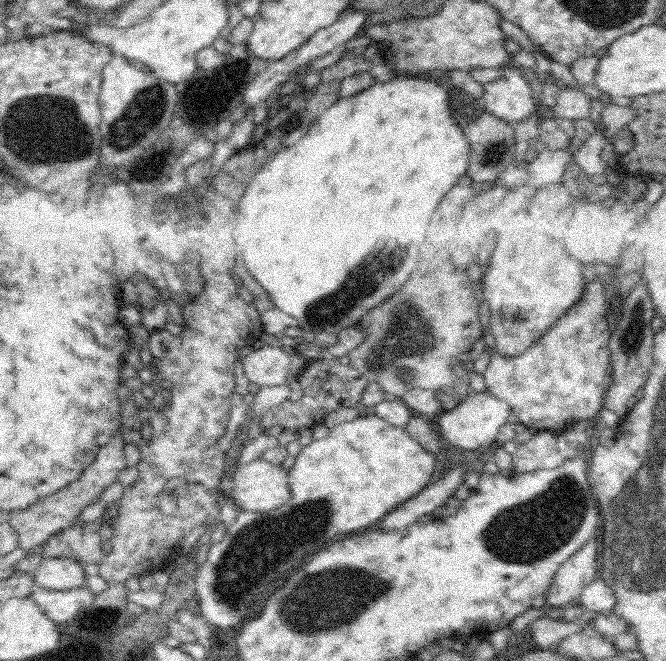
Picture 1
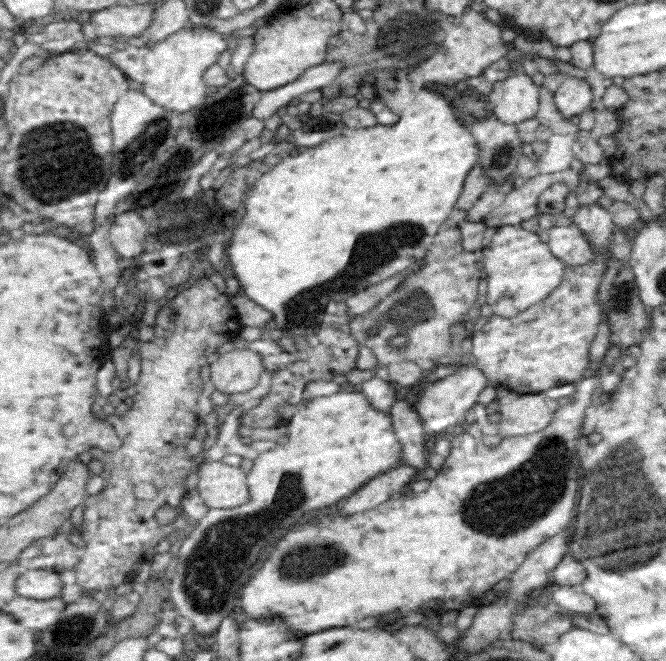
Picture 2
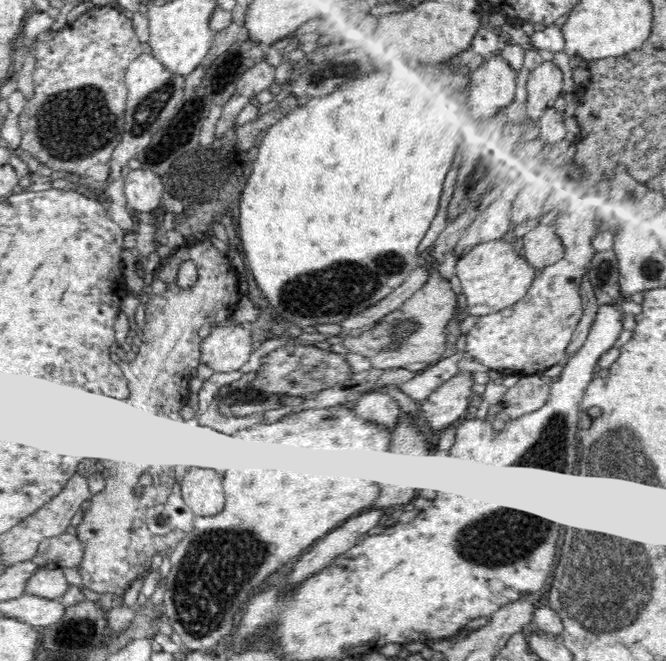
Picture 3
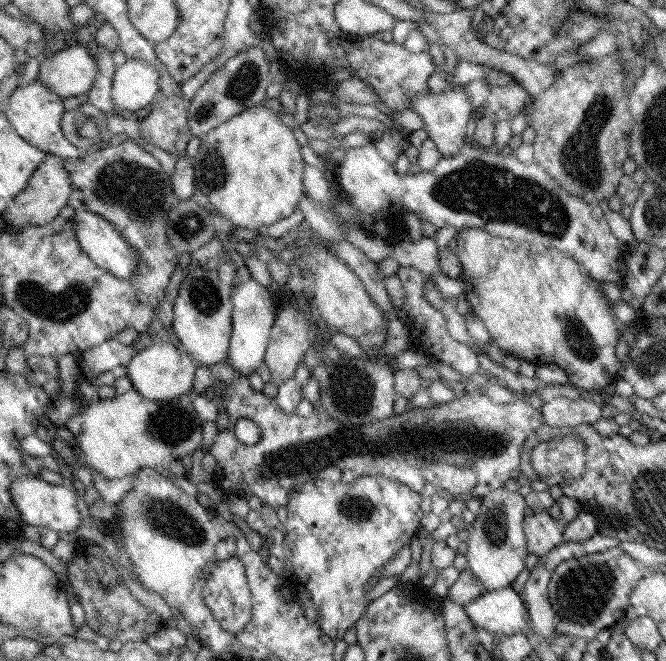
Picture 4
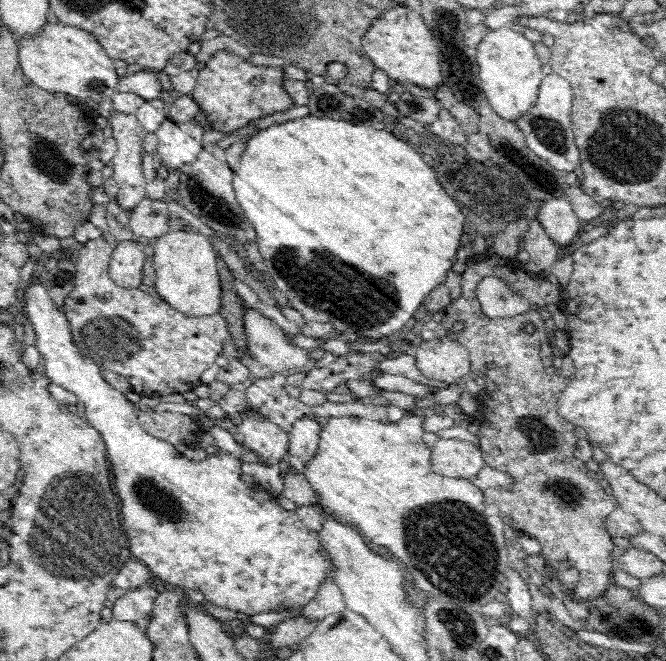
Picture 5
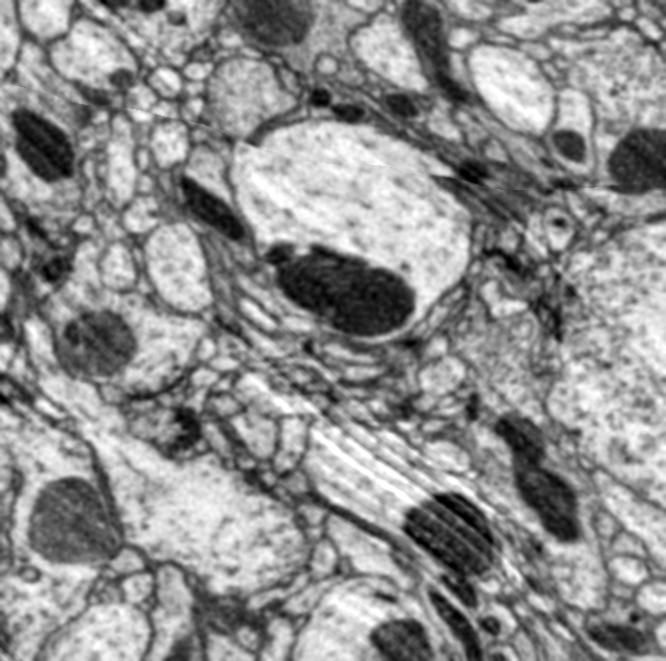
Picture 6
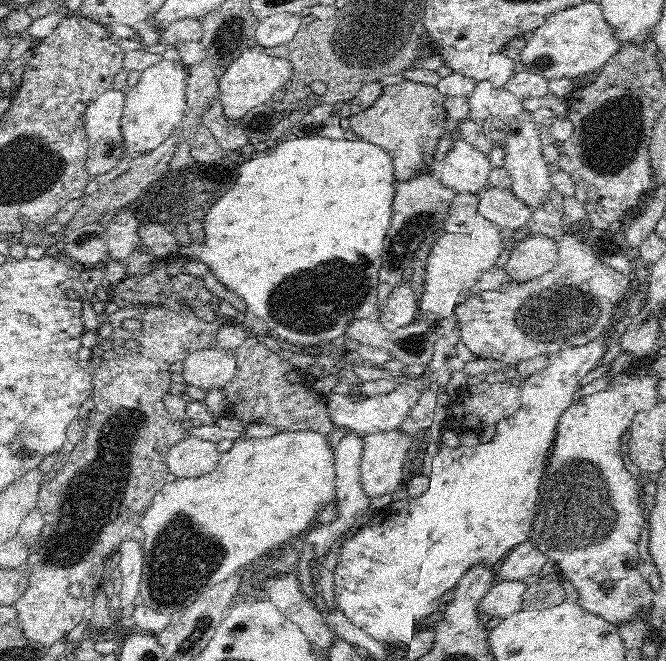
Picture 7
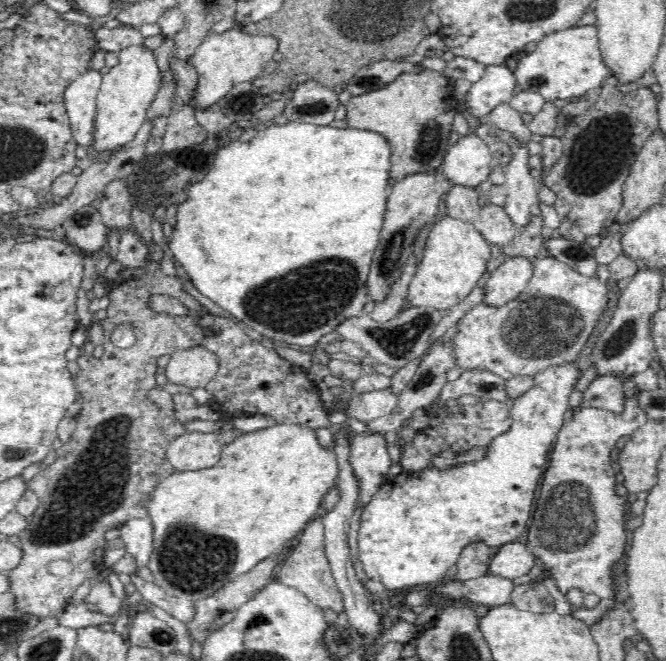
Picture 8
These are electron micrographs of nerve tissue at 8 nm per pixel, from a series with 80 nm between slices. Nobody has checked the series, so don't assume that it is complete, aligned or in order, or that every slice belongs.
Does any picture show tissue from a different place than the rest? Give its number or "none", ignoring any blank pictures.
4

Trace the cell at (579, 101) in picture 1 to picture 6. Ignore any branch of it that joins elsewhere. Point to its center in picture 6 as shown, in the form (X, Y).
(120, 177)

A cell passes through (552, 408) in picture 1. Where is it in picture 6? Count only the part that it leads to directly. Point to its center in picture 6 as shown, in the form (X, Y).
(127, 340)

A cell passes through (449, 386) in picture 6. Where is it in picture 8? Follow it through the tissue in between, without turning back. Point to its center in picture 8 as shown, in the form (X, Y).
(194, 368)

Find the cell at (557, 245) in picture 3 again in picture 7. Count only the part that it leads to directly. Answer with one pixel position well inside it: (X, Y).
(532, 258)

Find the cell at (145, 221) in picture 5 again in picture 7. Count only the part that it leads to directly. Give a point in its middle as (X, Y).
(504, 211)

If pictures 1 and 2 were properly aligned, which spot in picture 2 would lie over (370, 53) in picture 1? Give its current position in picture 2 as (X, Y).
(369, 94)

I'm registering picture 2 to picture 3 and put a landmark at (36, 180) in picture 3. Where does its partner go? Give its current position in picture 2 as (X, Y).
(11, 225)

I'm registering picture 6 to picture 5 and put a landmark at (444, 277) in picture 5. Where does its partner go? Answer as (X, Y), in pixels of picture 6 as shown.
(451, 277)

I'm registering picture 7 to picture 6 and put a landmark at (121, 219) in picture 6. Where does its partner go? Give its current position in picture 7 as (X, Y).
(537, 210)

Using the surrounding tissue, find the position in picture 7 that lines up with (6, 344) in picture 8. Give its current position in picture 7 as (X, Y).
(7, 343)

